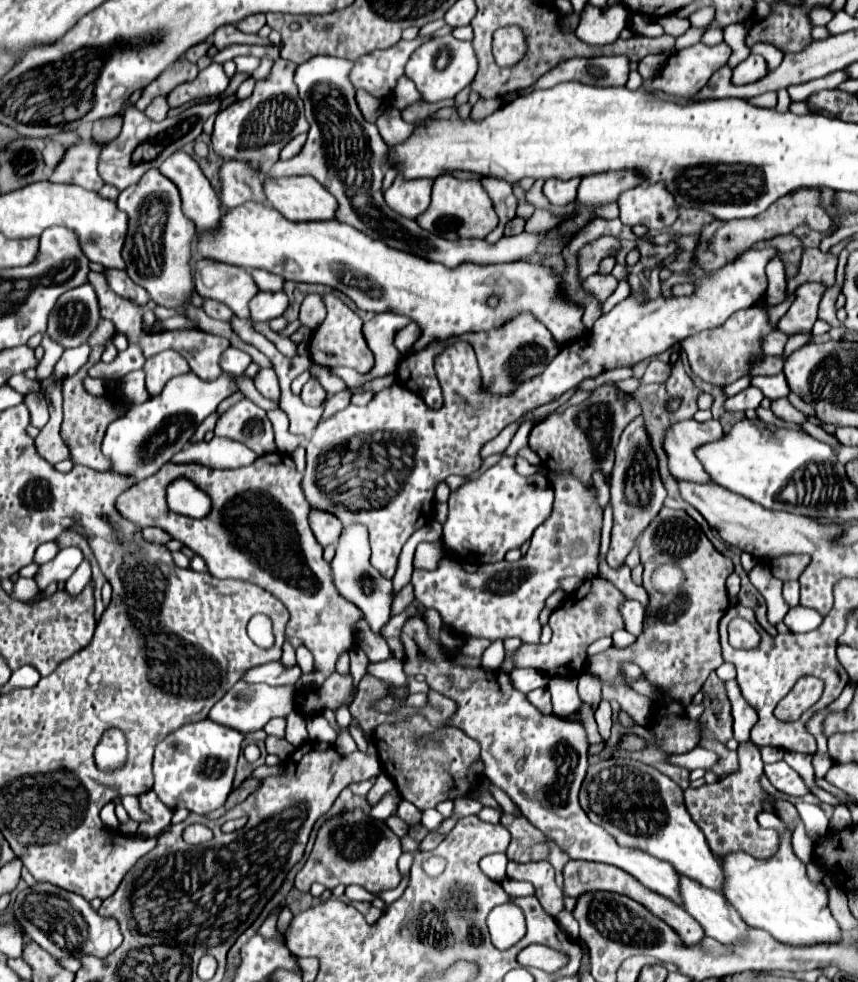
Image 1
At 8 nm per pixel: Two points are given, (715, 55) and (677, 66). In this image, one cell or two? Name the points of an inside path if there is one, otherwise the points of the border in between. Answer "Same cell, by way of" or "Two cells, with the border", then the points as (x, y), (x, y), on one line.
Same cell, by way of (696, 61)

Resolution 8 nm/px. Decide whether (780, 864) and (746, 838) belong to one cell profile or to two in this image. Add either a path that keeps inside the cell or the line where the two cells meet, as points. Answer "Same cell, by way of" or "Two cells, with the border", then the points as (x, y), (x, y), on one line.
Two cells, with the border (725, 856), (732, 852), (744, 851), (754, 856), (754, 858), (768, 859), (778, 853), (778, 831), (762, 828), (756, 820), (756, 816), (759, 814)

